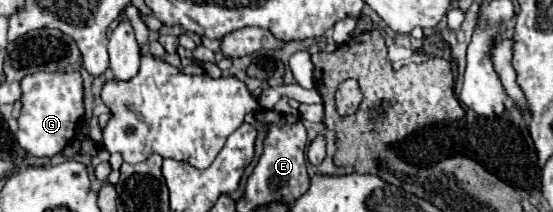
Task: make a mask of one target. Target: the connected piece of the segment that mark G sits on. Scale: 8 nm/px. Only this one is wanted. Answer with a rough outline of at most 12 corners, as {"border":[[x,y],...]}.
{"border":[[79,70],[21,80],[17,144],[53,158],[85,114]]}

